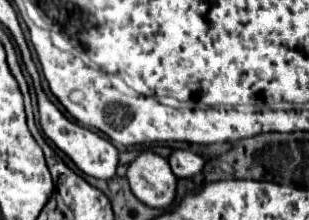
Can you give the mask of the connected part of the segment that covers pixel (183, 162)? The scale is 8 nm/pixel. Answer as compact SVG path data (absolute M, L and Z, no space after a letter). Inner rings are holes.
M174 150L168 156L168 164L178 178L190 178L190 176L196 176L198 172L202 172L204 160L198 154L192 154L188 150Z

